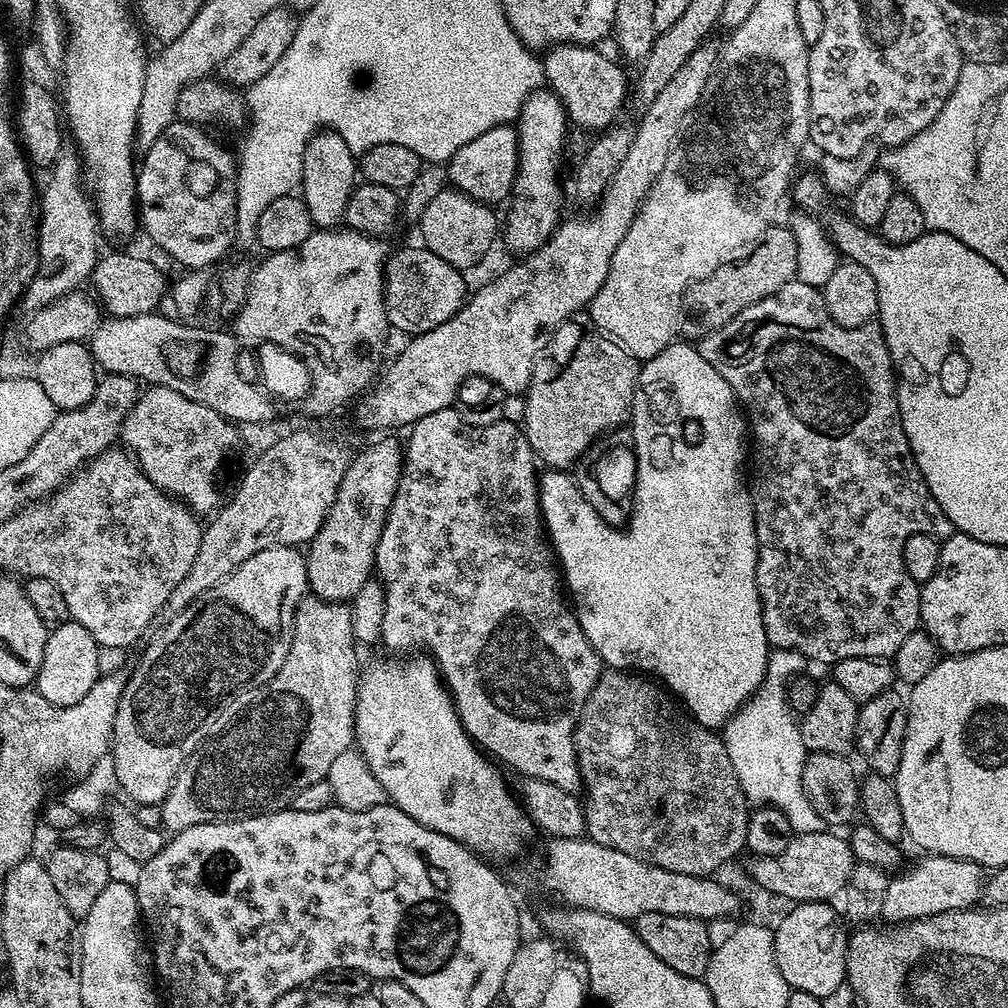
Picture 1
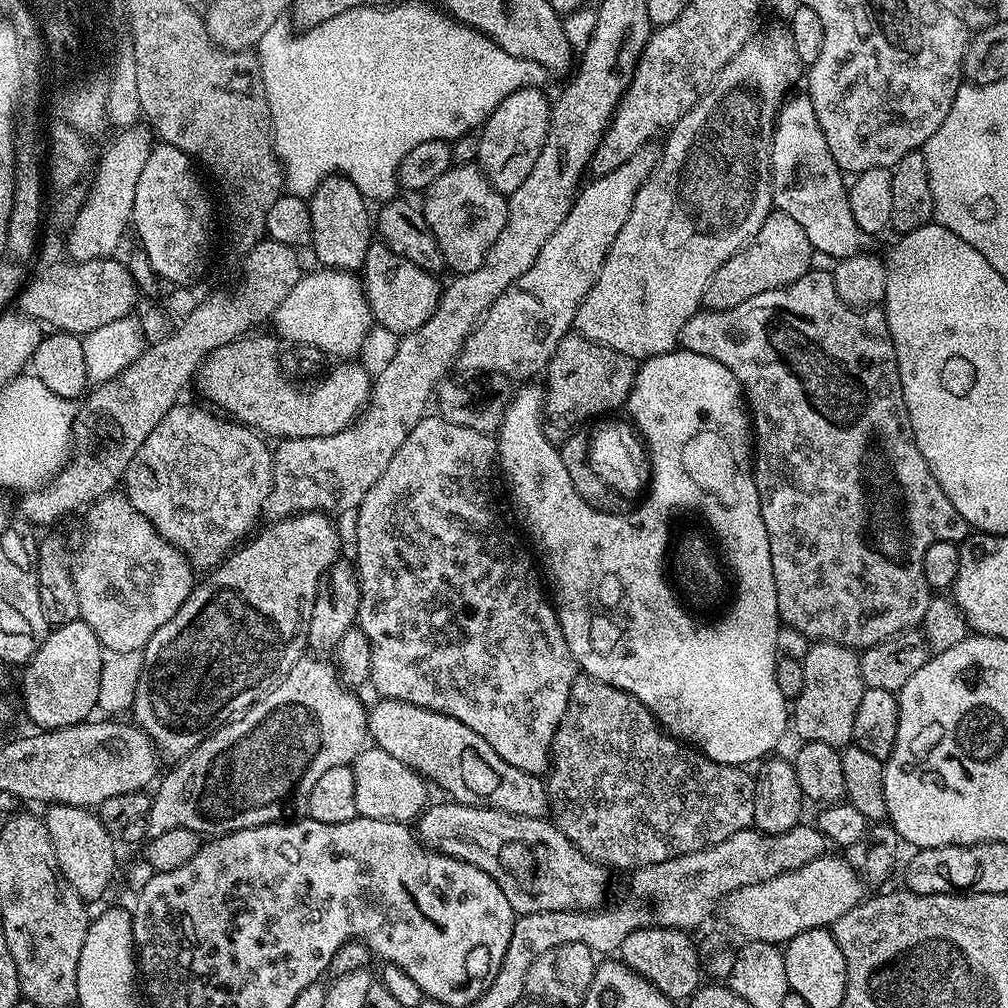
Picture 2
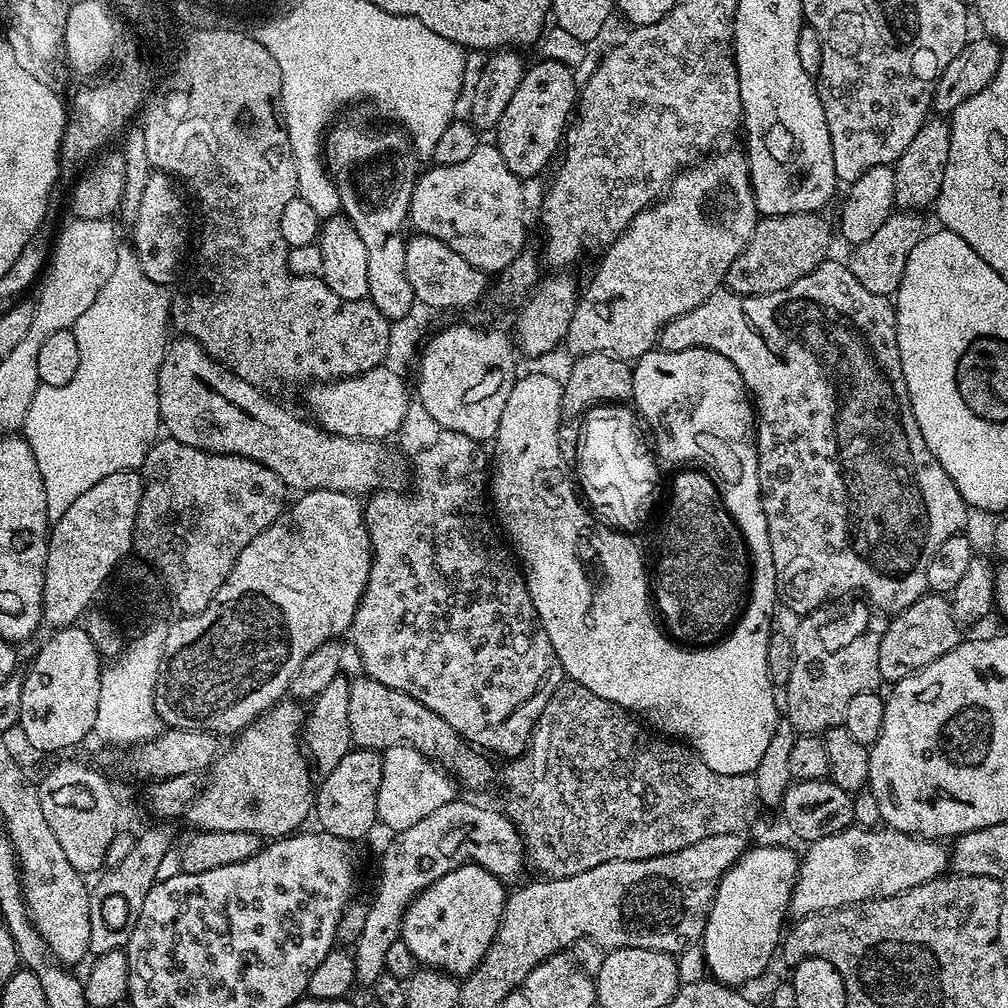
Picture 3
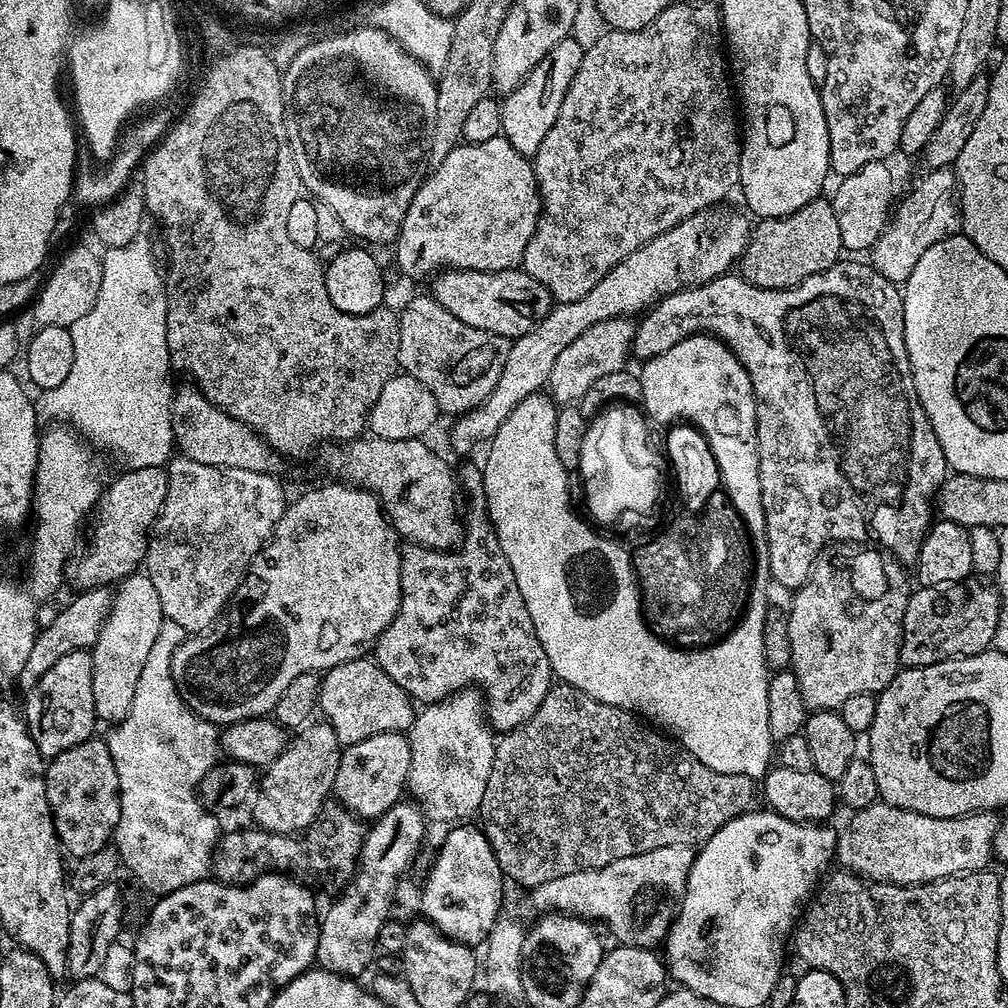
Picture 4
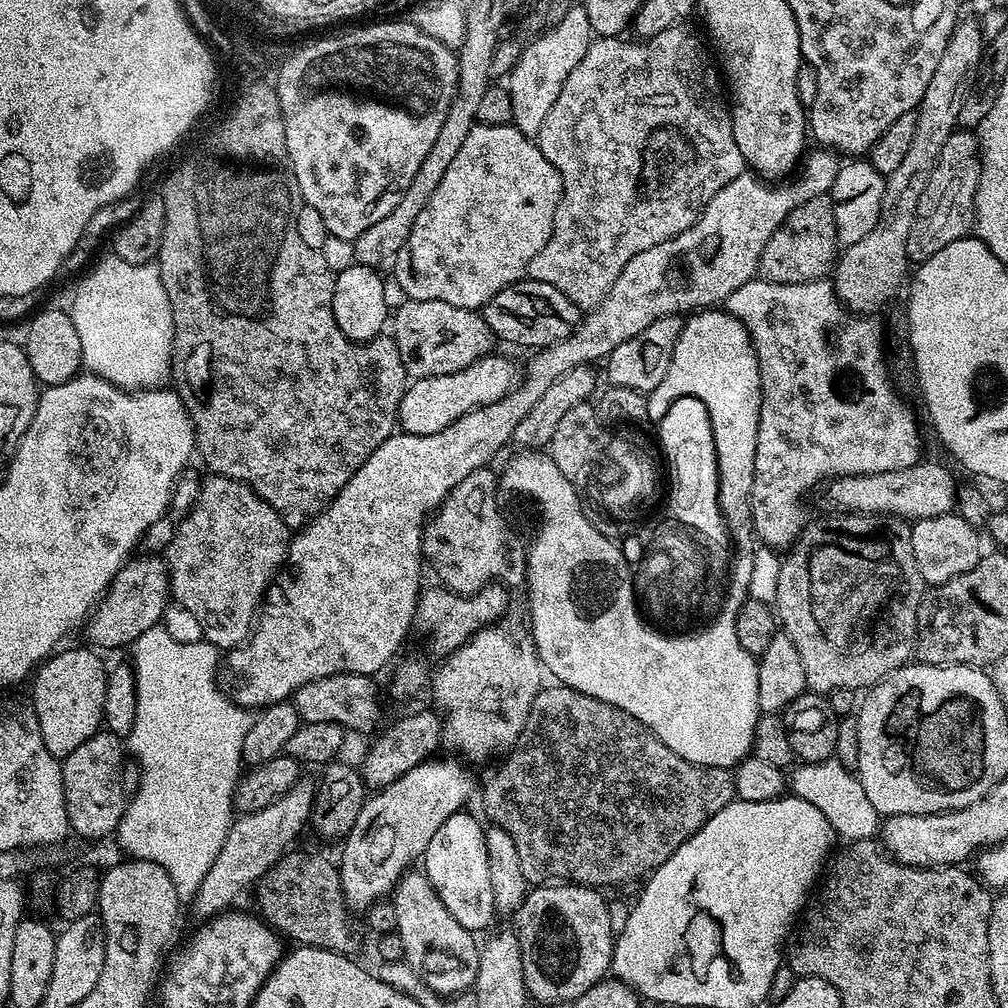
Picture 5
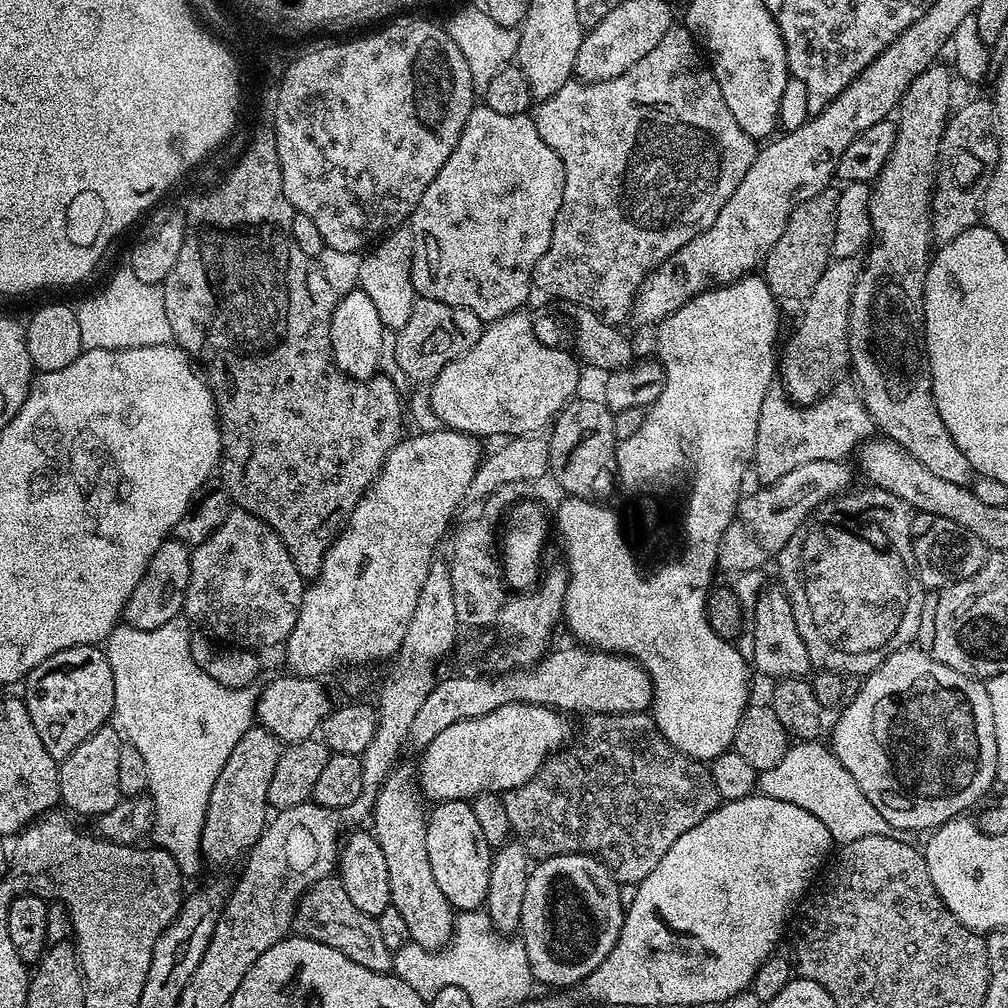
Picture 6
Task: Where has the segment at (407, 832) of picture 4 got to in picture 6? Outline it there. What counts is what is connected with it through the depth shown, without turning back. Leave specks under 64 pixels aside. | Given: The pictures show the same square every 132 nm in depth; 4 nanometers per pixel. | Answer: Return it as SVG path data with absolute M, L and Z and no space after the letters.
M507 704L498 706L498 710L490 710L490 714L482 714L482 718L470 718L462 722L454 722L454 726L446 726L430 746L419 753L420 772L418 768L418 788L425 801L466 800L482 792L503 794L521 788L554 753L569 743L568 724L557 709L545 708L543 704Z

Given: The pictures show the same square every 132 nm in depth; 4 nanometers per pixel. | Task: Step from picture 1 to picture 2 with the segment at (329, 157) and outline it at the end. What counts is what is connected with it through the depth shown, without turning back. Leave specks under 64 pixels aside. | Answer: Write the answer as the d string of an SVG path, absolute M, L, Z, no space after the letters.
M327 176L314 190L308 200L313 252L326 268L337 268L343 272L355 273L363 269L366 250L374 243L374 220L366 209L364 195L345 176Z

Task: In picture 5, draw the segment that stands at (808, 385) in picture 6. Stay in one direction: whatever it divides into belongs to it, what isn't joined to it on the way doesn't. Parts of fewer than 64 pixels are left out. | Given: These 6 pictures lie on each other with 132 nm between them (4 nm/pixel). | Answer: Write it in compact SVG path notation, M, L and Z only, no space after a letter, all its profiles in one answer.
M961 19L957 23L950 34L950 42L946 42L946 50L942 50L942 62L938 62L938 70L934 70L934 78L930 78L930 86L926 86L926 94L922 94L920 107L915 111L916 129L910 150L906 150L902 166L898 166L898 170L885 179L882 210L878 214L878 222L874 222L874 230L870 230L866 238L854 242L854 246L843 249L835 261L831 283L840 303L853 313L875 313L875 308L903 282L904 275L905 280L909 275L906 238L910 238L910 226L914 226L916 221L918 198L922 198L922 190L926 190L926 182L930 182L930 174L934 166L938 166L946 138L957 131L958 114L962 114L962 102L980 71L985 43L986 37L979 19Z

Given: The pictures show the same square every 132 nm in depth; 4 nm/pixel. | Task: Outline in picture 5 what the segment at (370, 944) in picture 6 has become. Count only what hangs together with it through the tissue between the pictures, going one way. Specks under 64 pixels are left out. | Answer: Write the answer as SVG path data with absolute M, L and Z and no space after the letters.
M291 851L260 877L255 892L263 919L281 937L289 936L293 945L341 952L343 956L352 956L359 946L360 936L352 929L353 917L342 894L339 867L326 857Z

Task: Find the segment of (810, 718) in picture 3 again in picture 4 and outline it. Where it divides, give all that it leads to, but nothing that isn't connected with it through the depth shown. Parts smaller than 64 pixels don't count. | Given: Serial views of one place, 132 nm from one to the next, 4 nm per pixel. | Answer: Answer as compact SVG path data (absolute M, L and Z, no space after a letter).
M833 542L818 553L806 582L793 591L792 605L786 613L792 655L790 670L796 676L805 708L839 710L846 698L854 698L854 694L879 694L901 671L902 630L910 595L904 572L905 565L876 546Z

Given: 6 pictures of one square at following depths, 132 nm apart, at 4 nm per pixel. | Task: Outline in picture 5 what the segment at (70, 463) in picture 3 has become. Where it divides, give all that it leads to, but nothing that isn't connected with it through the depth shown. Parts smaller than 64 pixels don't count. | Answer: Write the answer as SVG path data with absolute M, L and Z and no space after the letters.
M108 254L76 288L70 315L78 339L82 342L83 367L93 376L109 380L116 388L147 390L169 383L172 374L172 311L170 298L166 298L166 286L162 286L159 265L123 262Z

